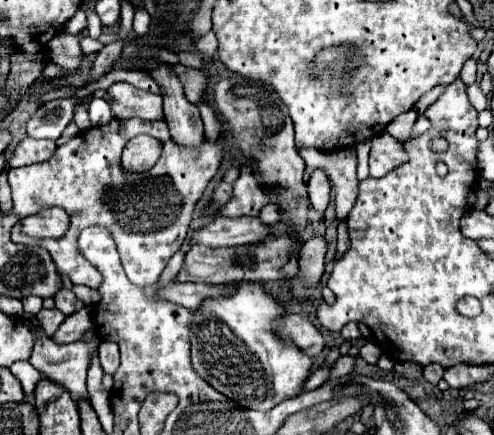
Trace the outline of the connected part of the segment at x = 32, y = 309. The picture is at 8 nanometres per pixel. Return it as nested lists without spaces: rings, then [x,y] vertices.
[[[29,295],[29,297],[23,299],[23,309],[25,309],[25,315],[29,315],[29,317],[37,315],[41,311],[41,307],[43,307],[43,299],[41,297]]]

